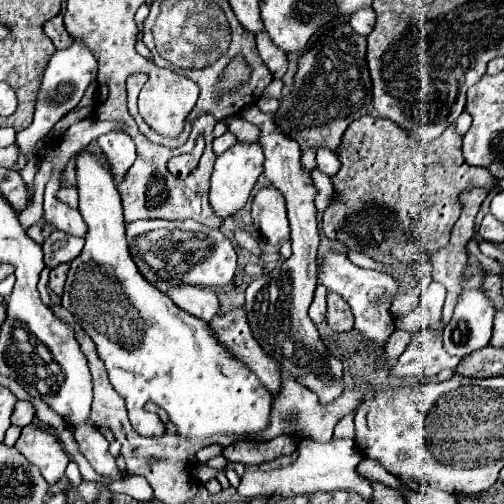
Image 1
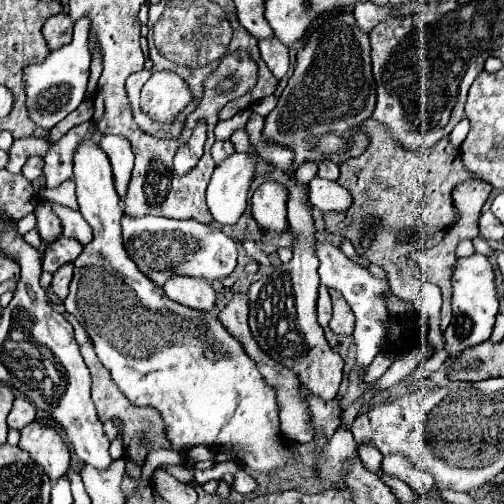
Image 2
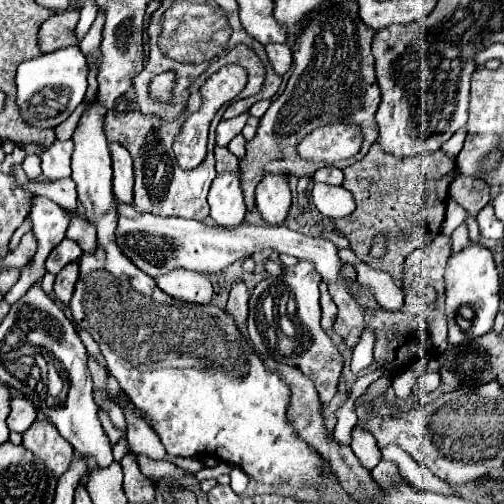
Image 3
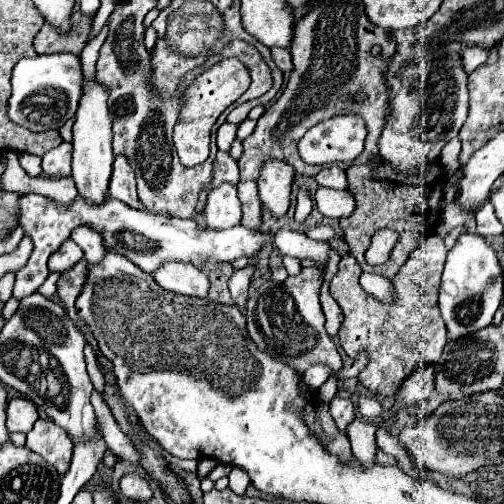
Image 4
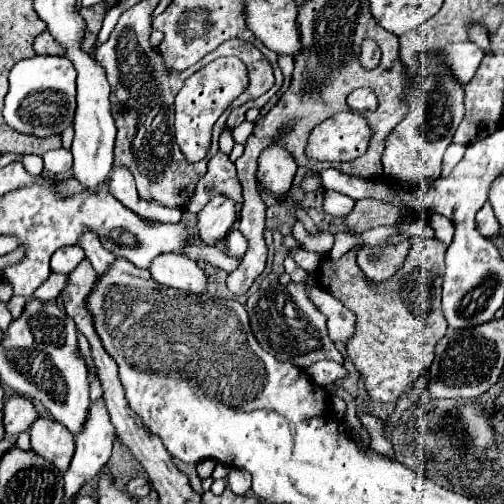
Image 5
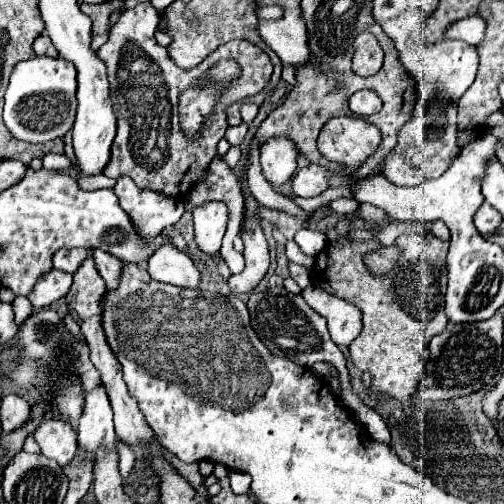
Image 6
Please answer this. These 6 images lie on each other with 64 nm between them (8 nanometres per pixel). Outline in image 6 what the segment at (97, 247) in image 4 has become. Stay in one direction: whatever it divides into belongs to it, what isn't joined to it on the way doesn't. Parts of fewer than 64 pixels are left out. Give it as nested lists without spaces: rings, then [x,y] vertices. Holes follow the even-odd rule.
[[[92,248],[92,258],[94,258],[94,264],[96,264],[96,270],[100,272],[100,276],[106,280],[106,288],[116,288],[116,280],[120,276],[120,260],[100,248]]]

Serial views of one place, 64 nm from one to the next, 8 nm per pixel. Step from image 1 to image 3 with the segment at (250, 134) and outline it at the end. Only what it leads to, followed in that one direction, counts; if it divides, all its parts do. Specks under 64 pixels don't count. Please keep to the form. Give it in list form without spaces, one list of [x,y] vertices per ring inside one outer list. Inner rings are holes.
[[[238,134],[230,144],[228,144],[228,150],[236,156],[236,158],[242,158],[244,152],[246,152],[246,138],[242,134]]]

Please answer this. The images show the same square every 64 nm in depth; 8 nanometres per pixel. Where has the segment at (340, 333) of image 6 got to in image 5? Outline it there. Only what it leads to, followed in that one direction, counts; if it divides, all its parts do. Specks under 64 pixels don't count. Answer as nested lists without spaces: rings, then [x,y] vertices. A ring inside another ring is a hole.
[[[318,286],[310,290],[312,302],[328,318],[328,334],[334,342],[346,342],[354,332],[354,314],[326,289]]]

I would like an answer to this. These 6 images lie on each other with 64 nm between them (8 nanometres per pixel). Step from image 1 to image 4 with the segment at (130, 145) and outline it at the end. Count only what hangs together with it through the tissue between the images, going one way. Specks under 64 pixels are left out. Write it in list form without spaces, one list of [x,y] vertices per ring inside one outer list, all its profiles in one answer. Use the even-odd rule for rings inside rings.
[[[116,156],[114,158],[114,172],[110,178],[110,188],[108,188],[110,198],[122,200],[124,204],[142,210],[142,204],[136,196],[136,182],[134,182],[134,172],[132,166],[128,164],[126,156]]]

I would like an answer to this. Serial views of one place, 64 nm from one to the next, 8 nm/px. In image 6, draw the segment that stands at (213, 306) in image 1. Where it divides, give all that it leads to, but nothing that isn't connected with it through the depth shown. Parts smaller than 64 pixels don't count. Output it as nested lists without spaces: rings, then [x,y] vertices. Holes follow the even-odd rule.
[[[174,246],[158,248],[148,260],[148,272],[156,282],[166,282],[180,288],[198,288],[200,270],[190,256]]]

